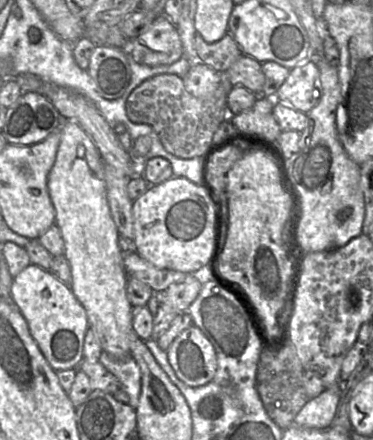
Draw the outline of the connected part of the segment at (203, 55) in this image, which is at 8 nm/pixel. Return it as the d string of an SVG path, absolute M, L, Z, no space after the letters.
M196 32L195 49L198 61L220 73L225 73L230 66L243 54L243 51L230 33L214 43L207 43Z

